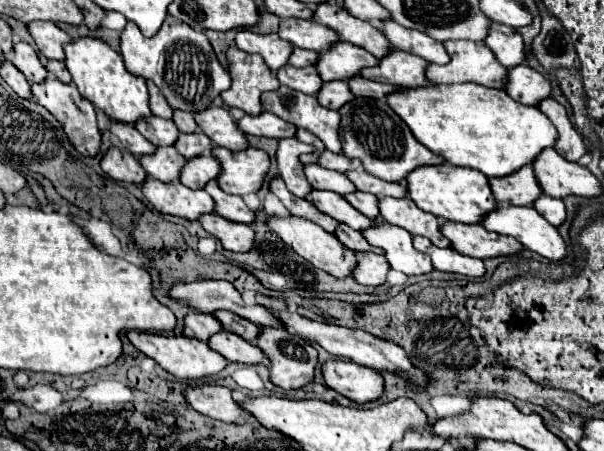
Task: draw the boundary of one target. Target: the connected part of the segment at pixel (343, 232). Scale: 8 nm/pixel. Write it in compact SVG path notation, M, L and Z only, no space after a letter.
M339 224L335 236L339 238L341 244L345 244L347 248L351 248L351 250L355 250L355 252L375 252L375 254L383 254L383 250L371 246L371 244L365 240L363 232L357 232L357 230L353 230L353 228L347 228L345 224Z

